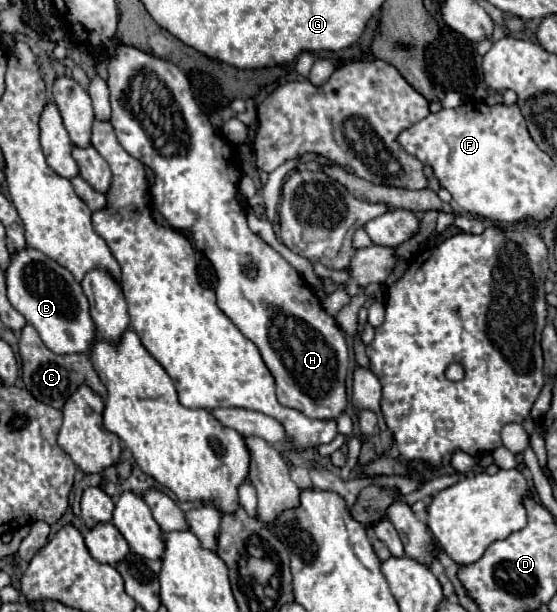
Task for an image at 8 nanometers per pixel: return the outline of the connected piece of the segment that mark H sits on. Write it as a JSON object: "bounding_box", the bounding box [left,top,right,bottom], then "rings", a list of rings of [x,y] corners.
{"bounding_box":[108,45,348,421],"rings":[[[120,45],[118,57],[108,65],[108,87],[112,101],[110,123],[120,145],[154,171],[154,185],[150,189],[154,207],[172,229],[192,237],[192,245],[202,251],[216,269],[218,307],[260,349],[266,367],[276,379],[278,401],[284,407],[302,411],[310,419],[336,421],[348,405],[344,383],[348,371],[346,339],[334,317],[324,313],[318,297],[308,285],[304,285],[298,271],[278,251],[248,229],[246,215],[236,199],[240,167],[234,159],[234,149],[220,135],[216,135],[208,117],[200,111],[192,97],[188,77],[170,61],[148,55],[136,47]]]}

